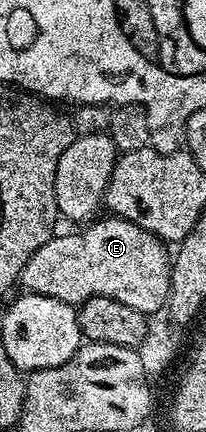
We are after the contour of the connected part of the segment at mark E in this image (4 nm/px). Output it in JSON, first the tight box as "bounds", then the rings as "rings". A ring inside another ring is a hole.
{"bounds":[20,215,172,315],"rings":[[[113,215],[107,218],[99,218],[79,228],[82,229],[79,233],[51,237],[40,251],[36,251],[36,255],[32,255],[32,259],[28,259],[20,278],[21,288],[27,293],[60,299],[75,307],[83,305],[88,298],[106,297],[147,315],[163,310],[169,302],[172,271],[172,257],[168,255],[167,244],[138,224]]]}

